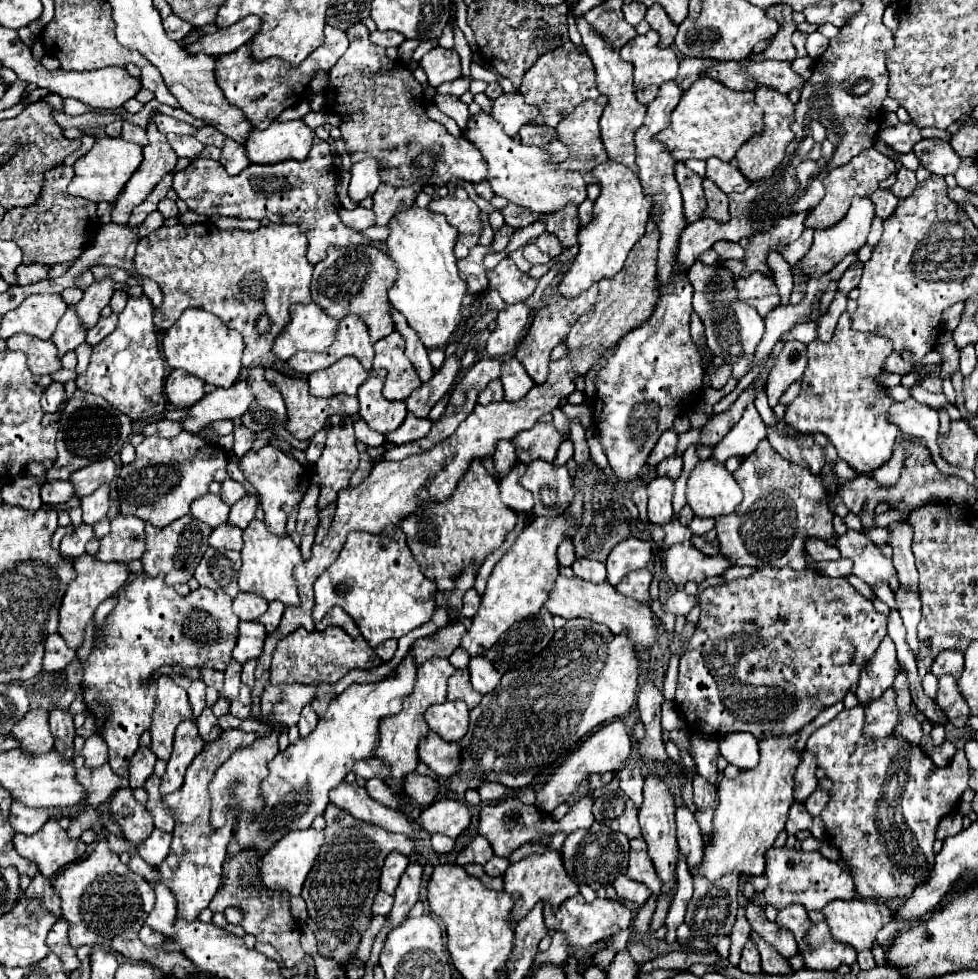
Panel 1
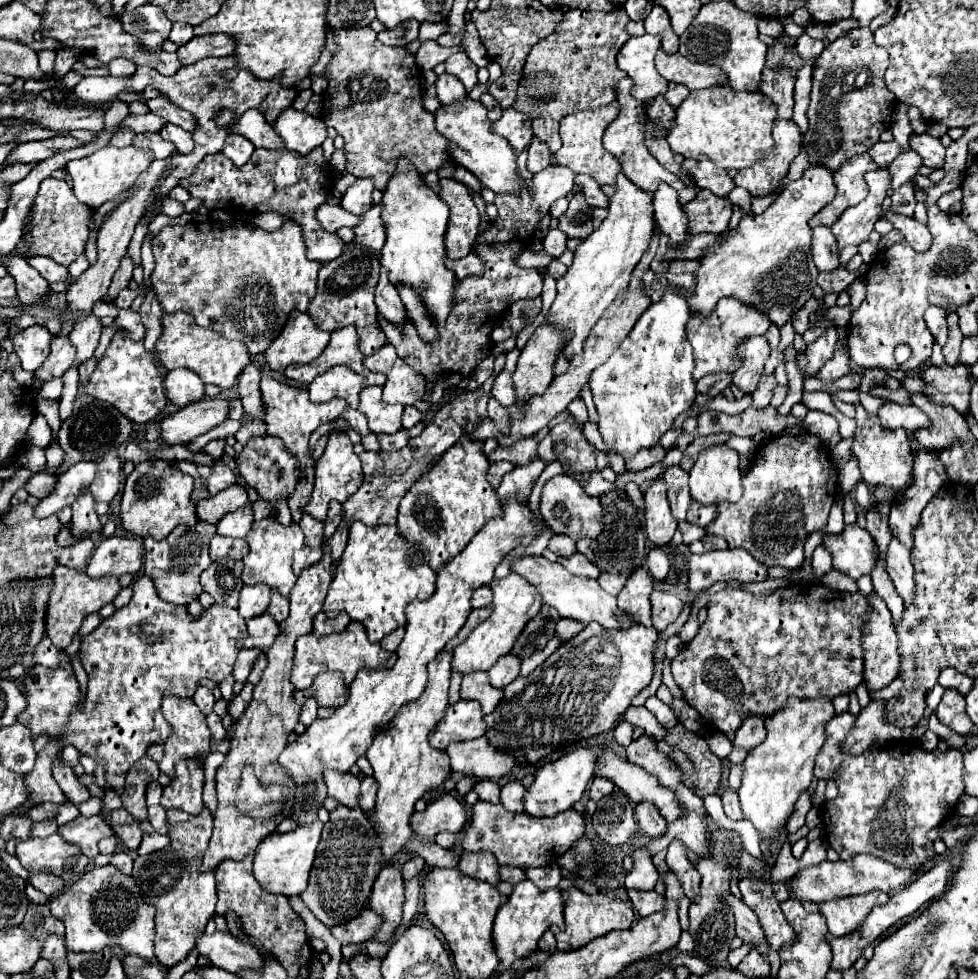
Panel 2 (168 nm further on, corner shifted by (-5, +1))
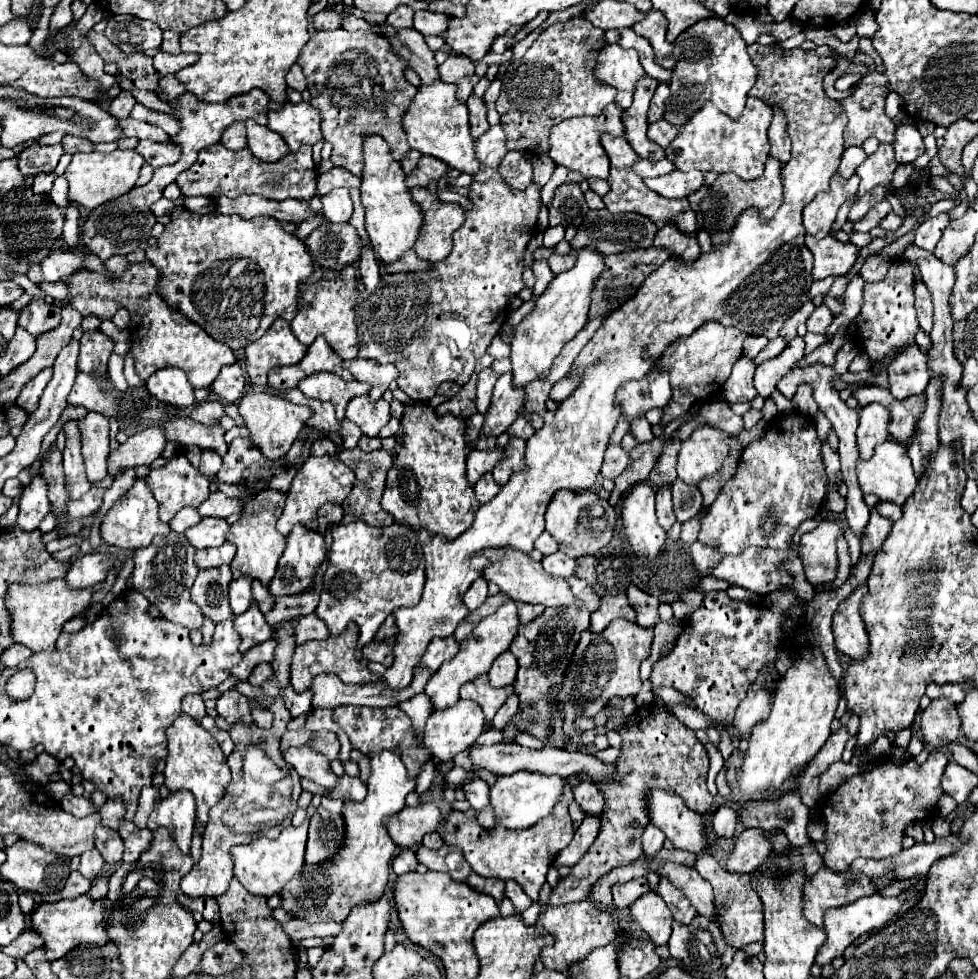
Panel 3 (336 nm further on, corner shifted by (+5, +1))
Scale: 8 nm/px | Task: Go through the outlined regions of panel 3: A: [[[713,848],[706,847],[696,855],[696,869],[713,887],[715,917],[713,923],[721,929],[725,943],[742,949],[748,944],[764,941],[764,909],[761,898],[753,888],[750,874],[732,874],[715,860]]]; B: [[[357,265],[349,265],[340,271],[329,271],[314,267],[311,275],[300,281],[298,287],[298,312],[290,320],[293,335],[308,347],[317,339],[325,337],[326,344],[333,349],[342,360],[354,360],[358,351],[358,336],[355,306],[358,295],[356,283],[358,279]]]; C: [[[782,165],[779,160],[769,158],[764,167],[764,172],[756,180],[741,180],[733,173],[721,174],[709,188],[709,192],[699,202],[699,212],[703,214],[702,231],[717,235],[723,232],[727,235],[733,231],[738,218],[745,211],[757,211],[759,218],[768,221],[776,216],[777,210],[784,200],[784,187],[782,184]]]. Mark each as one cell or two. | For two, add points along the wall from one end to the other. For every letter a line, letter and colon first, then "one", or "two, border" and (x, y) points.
A: one
B: one
C: one

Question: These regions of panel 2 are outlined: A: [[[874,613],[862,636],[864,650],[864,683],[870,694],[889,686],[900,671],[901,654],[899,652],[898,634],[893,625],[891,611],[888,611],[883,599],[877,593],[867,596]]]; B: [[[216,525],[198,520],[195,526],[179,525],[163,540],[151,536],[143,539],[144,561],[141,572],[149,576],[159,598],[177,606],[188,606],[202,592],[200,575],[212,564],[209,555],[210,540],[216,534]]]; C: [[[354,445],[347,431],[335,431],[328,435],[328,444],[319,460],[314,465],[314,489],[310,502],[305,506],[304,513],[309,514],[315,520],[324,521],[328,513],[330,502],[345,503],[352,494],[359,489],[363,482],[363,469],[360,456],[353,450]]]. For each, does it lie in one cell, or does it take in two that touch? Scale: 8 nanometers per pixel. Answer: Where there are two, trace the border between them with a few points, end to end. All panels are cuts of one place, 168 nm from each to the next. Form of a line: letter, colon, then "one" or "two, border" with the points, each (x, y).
A: one
B: one
C: one

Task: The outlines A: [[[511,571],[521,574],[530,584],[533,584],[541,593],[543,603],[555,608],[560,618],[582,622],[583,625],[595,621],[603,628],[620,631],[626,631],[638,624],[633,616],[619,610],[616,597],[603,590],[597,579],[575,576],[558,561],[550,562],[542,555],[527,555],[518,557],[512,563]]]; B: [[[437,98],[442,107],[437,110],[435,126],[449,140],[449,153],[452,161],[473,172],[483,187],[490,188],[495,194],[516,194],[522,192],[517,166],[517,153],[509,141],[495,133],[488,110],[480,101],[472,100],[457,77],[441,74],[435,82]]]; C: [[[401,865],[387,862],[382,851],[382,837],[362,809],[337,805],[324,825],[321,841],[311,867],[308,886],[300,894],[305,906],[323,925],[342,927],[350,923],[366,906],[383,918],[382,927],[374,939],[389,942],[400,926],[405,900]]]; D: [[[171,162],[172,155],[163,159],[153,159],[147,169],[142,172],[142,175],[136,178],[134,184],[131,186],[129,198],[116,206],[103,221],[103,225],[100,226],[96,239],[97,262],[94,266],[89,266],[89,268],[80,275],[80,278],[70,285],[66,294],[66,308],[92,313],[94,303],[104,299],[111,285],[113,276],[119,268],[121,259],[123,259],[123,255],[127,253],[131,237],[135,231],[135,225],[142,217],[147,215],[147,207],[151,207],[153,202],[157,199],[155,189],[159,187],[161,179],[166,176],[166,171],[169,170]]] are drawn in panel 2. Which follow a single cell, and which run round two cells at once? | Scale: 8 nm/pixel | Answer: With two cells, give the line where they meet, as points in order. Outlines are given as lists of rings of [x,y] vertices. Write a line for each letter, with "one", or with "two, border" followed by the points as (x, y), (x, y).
A: one
B: two, border (467, 96), (452, 105), (442, 107)
C: two, border (387, 862), (376, 875), (367, 905)
D: one

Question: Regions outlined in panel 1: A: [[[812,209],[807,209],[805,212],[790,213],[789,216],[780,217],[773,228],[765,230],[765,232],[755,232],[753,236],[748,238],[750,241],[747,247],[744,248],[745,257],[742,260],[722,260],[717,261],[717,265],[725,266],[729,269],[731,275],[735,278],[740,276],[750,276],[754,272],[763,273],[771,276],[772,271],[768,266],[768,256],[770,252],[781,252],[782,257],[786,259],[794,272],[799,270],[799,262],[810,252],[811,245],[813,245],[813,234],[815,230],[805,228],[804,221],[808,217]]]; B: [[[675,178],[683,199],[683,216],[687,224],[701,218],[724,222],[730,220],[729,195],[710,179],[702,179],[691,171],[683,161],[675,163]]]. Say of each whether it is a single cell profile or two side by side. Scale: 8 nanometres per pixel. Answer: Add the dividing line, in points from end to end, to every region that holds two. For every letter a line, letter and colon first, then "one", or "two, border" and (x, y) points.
A: two, border (804, 227), (795, 240), (779, 250)
B: two, border (703, 179), (702, 190), (706, 204), (702, 213), (703, 217)

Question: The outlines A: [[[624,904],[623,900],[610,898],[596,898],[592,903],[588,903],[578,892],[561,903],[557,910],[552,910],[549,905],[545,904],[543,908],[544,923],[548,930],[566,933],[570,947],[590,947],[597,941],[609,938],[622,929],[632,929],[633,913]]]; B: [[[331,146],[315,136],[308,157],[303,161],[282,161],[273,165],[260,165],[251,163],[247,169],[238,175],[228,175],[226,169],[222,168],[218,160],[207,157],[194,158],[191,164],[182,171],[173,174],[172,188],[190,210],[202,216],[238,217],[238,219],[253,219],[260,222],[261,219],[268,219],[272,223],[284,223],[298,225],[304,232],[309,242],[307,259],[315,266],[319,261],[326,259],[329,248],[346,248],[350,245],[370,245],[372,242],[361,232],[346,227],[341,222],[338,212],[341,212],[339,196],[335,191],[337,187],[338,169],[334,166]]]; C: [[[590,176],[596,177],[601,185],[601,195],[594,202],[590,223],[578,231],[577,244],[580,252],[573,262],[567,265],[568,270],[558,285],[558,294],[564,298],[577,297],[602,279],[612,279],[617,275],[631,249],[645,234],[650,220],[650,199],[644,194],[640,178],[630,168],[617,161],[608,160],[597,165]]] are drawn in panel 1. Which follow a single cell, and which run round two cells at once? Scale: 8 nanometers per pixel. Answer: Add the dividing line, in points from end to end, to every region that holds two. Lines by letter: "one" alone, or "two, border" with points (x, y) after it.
A: one
B: one
C: one

